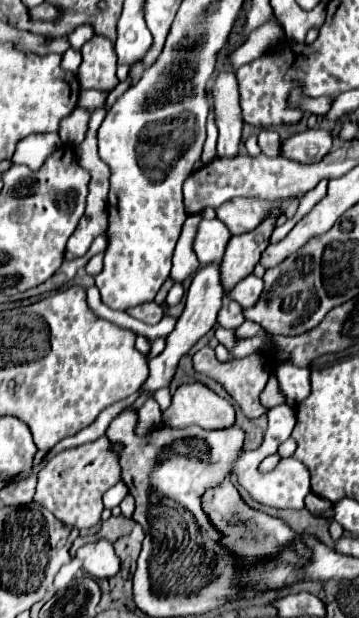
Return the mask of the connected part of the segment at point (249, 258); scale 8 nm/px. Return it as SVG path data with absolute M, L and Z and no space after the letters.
M279 211L271 213L257 229L231 237L227 251L223 255L221 261L221 277L223 277L223 289L225 289L225 301L227 301L227 293L247 275L253 273L255 265L259 263L261 253L265 251L265 247L269 245L269 235L275 227L275 219L277 219Z

